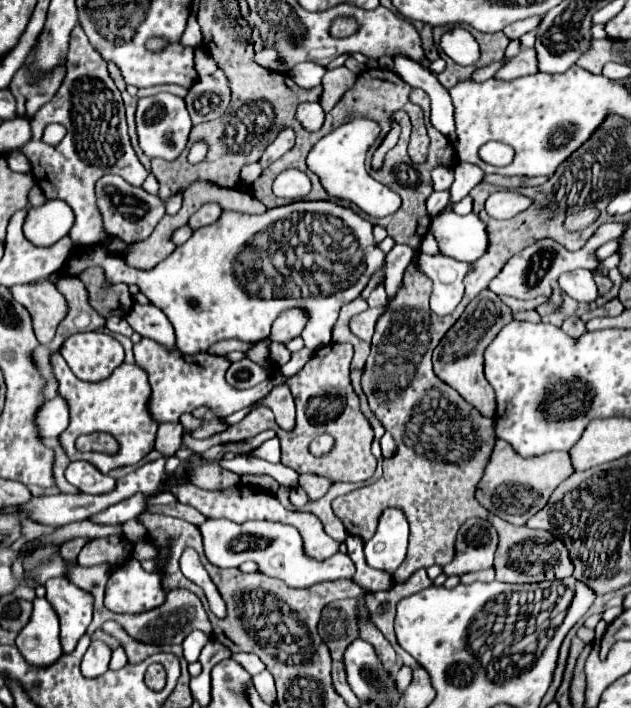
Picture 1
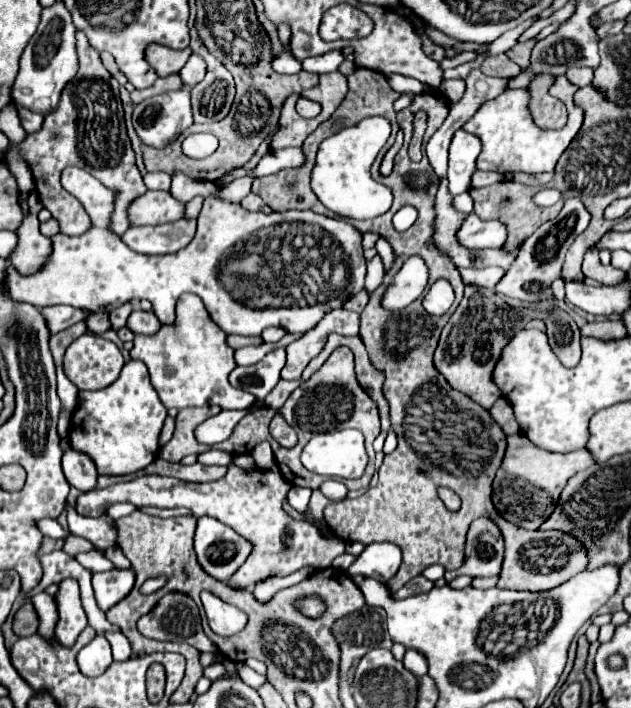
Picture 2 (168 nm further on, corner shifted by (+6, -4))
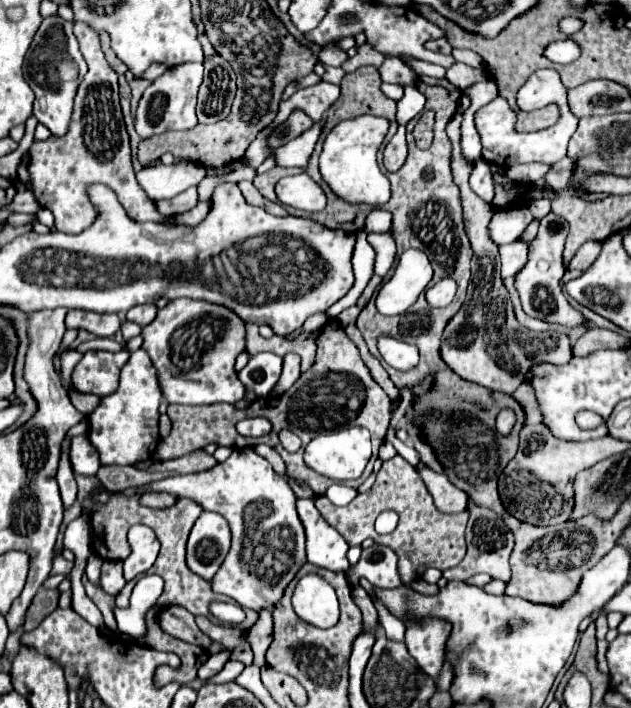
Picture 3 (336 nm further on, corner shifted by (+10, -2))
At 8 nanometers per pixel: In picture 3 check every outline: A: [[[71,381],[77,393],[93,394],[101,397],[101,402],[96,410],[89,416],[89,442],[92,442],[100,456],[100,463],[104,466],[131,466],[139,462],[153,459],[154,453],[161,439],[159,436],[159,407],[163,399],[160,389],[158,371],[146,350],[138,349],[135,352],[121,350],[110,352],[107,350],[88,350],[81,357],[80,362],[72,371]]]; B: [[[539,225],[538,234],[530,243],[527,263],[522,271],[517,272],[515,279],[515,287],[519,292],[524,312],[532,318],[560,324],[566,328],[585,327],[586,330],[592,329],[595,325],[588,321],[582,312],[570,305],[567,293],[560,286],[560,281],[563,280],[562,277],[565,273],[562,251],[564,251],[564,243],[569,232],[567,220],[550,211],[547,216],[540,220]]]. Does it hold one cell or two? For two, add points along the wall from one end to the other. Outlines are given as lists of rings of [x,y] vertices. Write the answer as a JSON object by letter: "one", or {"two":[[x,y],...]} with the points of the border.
{"A":{"two":[[129,353],[118,376],[117,388],[101,397]]},"B":"one"}

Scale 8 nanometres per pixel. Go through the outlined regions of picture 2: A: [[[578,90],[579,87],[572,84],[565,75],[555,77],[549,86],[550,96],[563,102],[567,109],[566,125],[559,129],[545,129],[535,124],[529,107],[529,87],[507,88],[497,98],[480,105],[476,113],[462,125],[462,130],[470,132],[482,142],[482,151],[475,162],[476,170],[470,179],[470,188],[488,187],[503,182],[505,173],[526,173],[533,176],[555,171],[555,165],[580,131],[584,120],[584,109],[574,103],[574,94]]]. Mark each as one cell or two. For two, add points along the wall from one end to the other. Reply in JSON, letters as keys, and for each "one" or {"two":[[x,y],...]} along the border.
{"A":{"two":[[476,169],[497,170],[503,174]]}}

